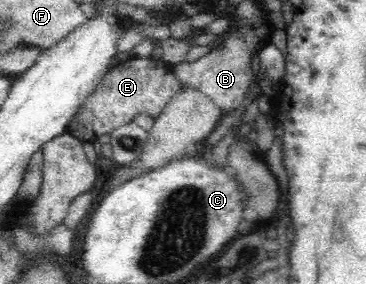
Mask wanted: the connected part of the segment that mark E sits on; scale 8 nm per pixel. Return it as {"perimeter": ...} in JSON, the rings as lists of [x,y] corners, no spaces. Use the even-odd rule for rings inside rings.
{"perimeter":[[[129,57],[106,73],[95,91],[86,97],[65,132],[77,136],[82,143],[89,143],[95,142],[105,133],[119,129],[123,123],[135,121],[135,115],[148,113],[157,120],[168,99],[178,90],[179,83],[166,59]]]}

